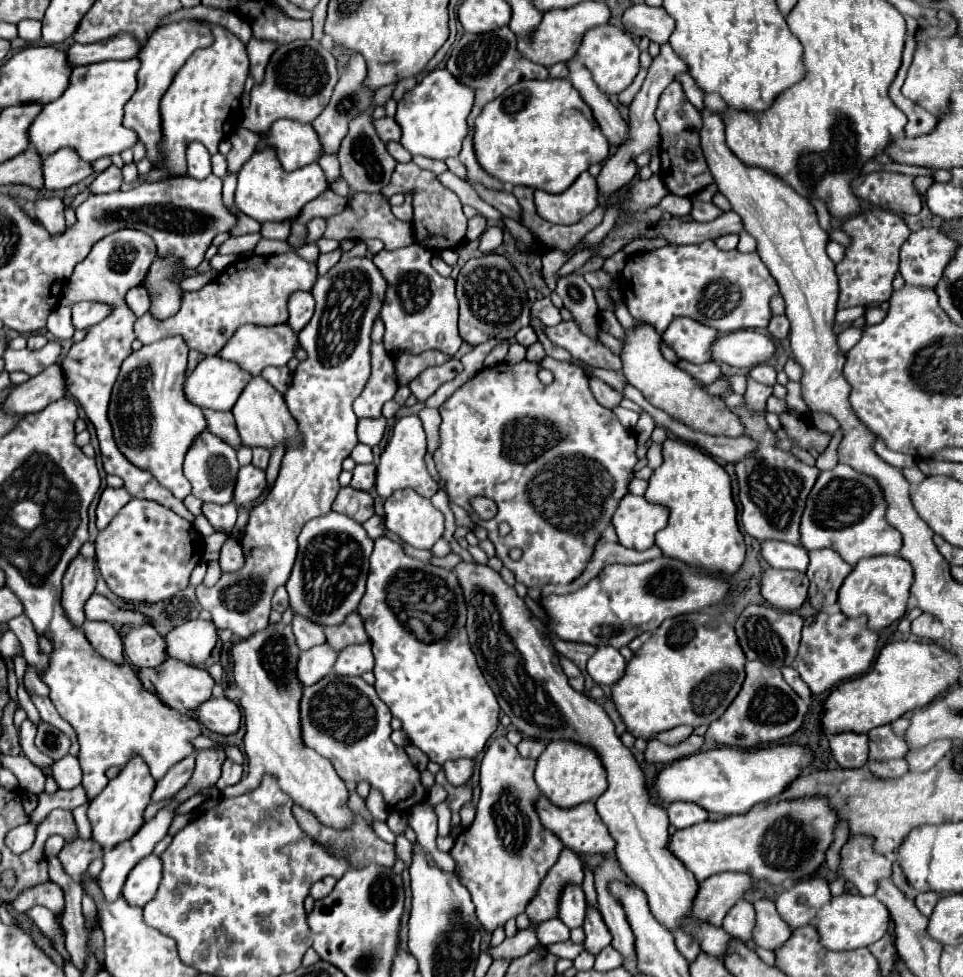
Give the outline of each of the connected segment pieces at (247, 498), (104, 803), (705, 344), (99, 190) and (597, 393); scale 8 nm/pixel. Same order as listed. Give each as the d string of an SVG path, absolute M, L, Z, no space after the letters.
M254 464L240 468L240 480L236 480L234 490L234 504L246 504L256 500L266 490L266 472L262 468L256 468Z
M132 758L116 778L108 782L108 786L90 802L88 820L92 824L92 838L100 844L102 850L116 848L122 840L130 840L138 828L144 824L144 810L150 804L152 792L156 788L156 780L150 776L142 758Z
M676 318L662 334L662 342L682 360L702 364L710 358L710 344L716 336L718 332L710 326L704 326L692 318Z
M112 164L104 172L98 174L98 178L90 184L90 188L94 194L106 194L106 192L118 190L120 184L122 184L122 170Z
M590 376L590 378L588 378L588 384L590 384L590 390L592 390L594 398L596 398L602 406L606 406L606 408L614 408L614 406L620 404L622 394L616 392L616 390L614 390L612 386L608 386L606 382L602 382L600 378Z

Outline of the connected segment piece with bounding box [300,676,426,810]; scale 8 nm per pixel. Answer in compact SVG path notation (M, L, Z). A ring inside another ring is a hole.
M324 676L316 684L306 686L300 702L300 718L306 746L328 758L342 780L368 780L382 792L386 804L396 810L408 810L426 798L420 772L412 766L404 748L390 740L392 716L388 706L360 676Z

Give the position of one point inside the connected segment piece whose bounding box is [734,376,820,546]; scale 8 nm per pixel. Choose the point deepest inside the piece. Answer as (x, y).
(774, 486)

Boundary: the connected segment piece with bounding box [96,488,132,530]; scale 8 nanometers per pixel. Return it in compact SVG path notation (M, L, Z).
M106 488L100 496L100 504L96 508L96 526L98 530L104 530L114 516L118 514L118 510L122 506L126 506L132 500L132 496L126 492L126 488Z

